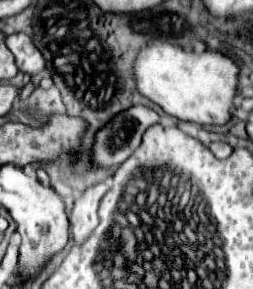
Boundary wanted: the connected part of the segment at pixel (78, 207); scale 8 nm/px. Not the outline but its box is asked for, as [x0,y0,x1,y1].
[69,182,109,244]

